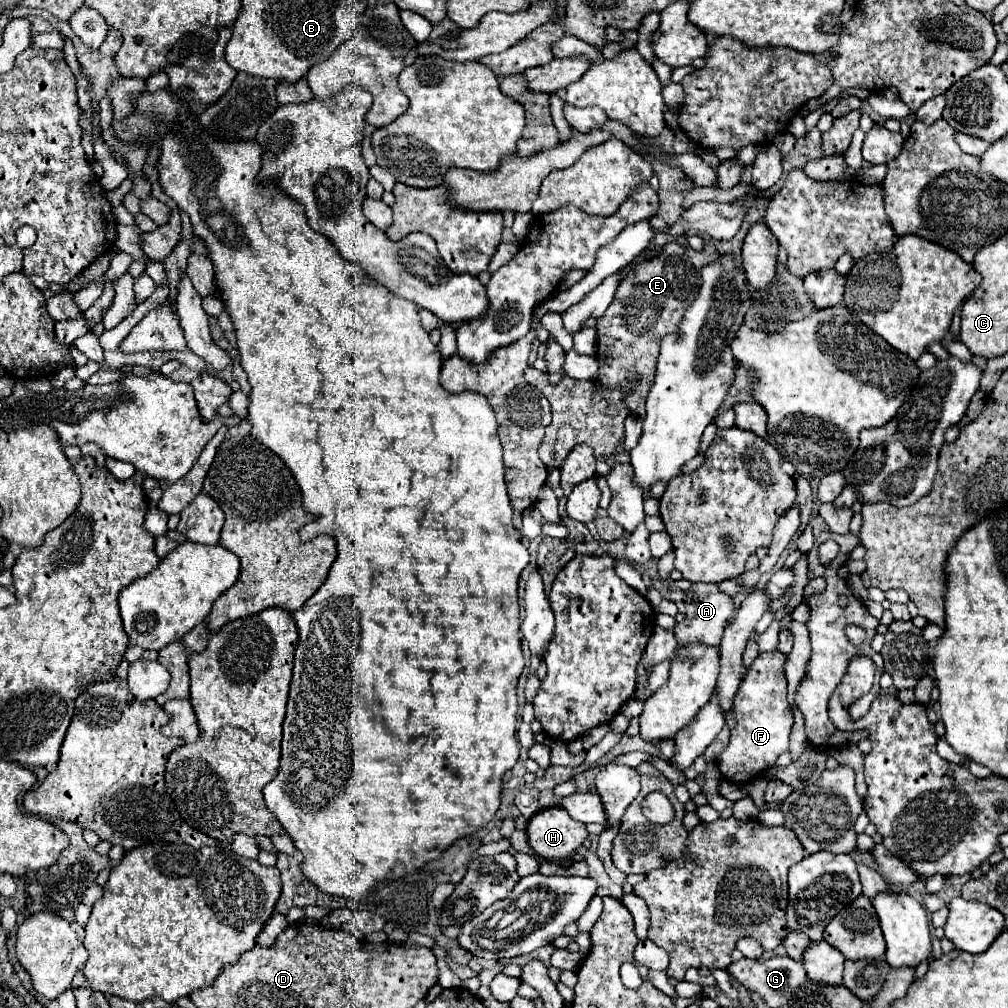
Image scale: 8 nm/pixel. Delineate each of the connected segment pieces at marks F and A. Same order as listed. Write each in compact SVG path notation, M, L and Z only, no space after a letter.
M780 651L760 653L746 677L742 679L734 709L736 709L736 727L732 729L730 743L718 757L718 769L724 779L732 783L746 785L750 779L768 771L774 761L788 751L788 737L794 725L790 705L786 701L786 655Z
M694 583L694 587L686 591L684 603L686 603L686 619L674 627L674 635L676 635L678 645L682 645L682 647L686 643L720 645L722 635L724 635L724 627L734 613L732 597L720 593L714 583Z

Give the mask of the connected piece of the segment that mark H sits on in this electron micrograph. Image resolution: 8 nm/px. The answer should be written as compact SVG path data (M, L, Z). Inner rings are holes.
M562 807L540 809L528 821L528 843L542 859L558 859L562 865L574 861L576 849L586 841L588 831L584 823L570 819Z

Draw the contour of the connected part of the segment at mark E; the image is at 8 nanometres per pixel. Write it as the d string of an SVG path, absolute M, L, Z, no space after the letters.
M706 241L704 251L666 243L658 257L642 261L634 271L622 277L614 301L598 319L598 381L606 387L618 387L636 377L636 385L624 395L624 403L632 415L644 415L644 403L654 381L656 359L660 355L660 343L666 335L678 331L678 323L682 321L686 307L690 307L700 291L702 267L714 263L716 259L720 259L720 253L712 241Z

